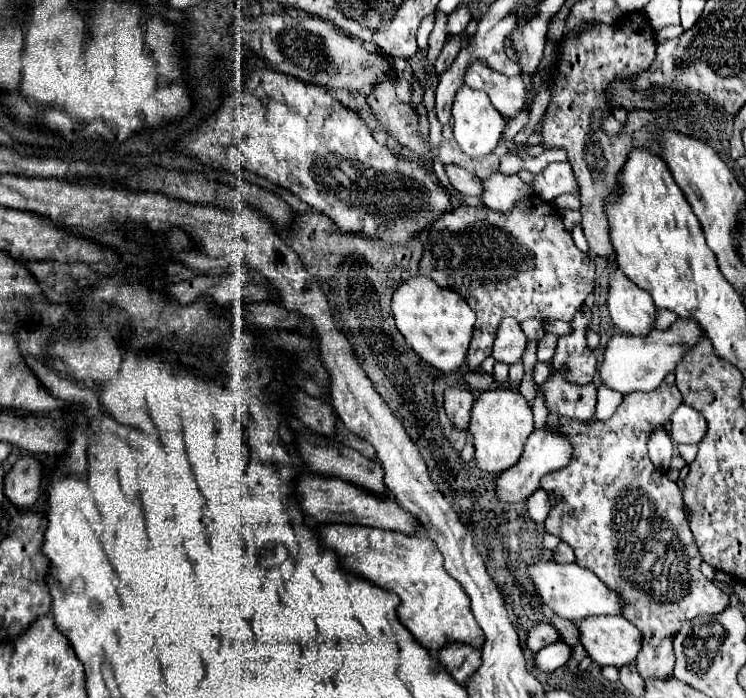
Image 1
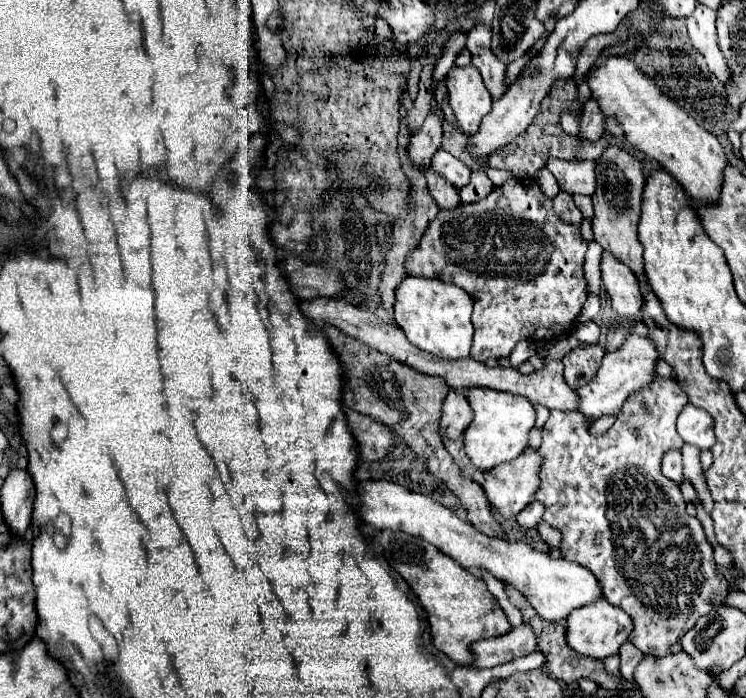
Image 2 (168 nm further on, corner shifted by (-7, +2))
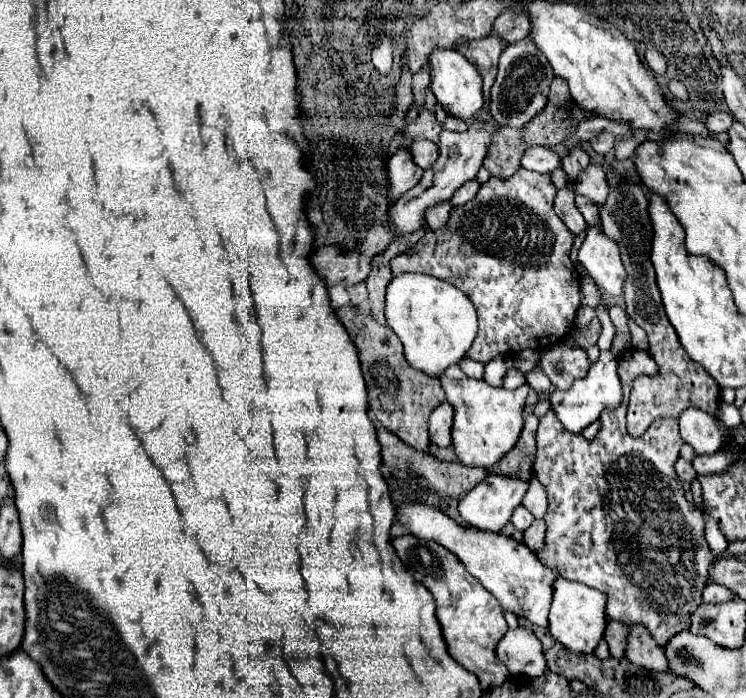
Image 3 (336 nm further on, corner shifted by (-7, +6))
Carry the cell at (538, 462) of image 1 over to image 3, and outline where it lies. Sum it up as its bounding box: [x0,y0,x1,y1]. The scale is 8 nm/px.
[458,476,528,532]

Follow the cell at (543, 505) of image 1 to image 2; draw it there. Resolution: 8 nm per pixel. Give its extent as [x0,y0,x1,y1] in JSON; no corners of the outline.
[516,500,542,528]

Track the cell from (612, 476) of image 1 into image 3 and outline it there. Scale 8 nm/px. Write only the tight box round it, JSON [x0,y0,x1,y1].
[534,350,716,644]

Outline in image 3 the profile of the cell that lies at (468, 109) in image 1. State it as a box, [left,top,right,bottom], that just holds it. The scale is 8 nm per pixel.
[430,48,484,120]

